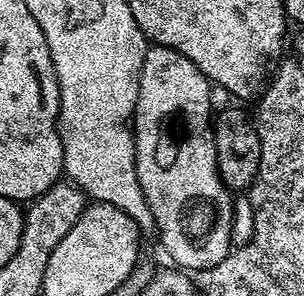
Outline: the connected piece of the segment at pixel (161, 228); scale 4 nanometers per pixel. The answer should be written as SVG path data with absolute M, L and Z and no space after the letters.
M149 45L140 73L140 91L134 115L136 175L152 213L154 230L160 233L160 242L164 245L165 252L184 272L203 272L214 268L234 246L233 195L220 180L219 168L216 166L213 127L210 125L214 114L212 90L214 91L213 83L208 81L206 75L189 58L182 56L182 52L165 46Z

